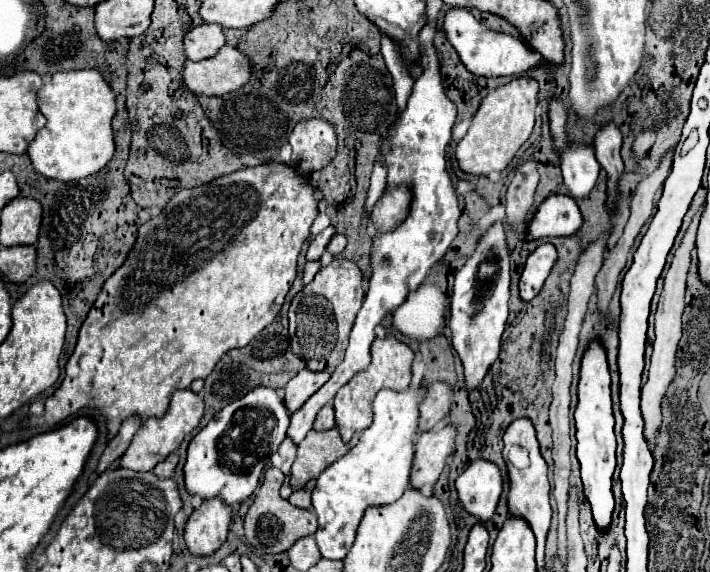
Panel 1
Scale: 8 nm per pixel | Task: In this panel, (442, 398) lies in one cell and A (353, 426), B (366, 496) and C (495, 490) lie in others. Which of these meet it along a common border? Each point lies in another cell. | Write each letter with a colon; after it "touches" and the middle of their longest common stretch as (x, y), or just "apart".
A: apart
B: touches (419, 409)
C: apart

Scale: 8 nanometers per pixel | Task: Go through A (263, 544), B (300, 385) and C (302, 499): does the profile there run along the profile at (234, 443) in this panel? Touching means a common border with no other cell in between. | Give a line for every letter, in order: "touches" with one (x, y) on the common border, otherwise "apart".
A: touches (263, 471)
B: touches (283, 404)
C: apart

